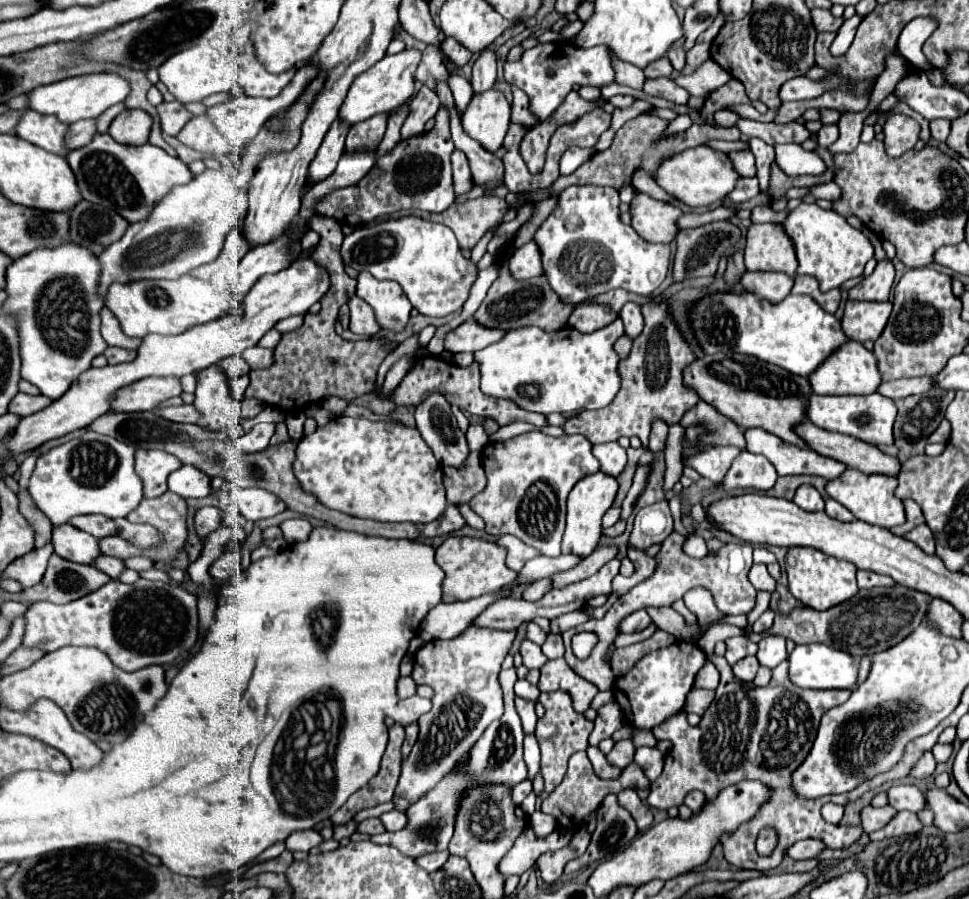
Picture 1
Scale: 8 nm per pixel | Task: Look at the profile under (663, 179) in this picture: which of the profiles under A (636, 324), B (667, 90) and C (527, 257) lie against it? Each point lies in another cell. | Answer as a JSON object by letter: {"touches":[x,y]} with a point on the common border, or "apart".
{"A":"apart","B":"apart","C":"apart"}

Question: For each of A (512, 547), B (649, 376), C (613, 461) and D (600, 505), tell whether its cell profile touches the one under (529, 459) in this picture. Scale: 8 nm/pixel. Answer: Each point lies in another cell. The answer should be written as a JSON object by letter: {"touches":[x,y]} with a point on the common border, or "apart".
{"A":{"touches":[522,541]},"B":{"touches":[582,435]},"C":{"touches":[595,457]},"D":{"touches":[566,508]}}

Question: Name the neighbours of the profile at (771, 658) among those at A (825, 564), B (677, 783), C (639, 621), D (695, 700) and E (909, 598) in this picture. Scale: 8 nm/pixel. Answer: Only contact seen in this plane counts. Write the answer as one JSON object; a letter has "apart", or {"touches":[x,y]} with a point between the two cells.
{"A":"apart","B":{"touches":[779,665]},"C":"apart","D":"apart","E":{"touches":[772,634]}}

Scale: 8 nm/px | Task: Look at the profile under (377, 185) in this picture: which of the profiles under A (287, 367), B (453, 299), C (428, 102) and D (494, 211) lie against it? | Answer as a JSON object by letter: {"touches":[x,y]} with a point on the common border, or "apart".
{"A":{"touches":[329,217]},"B":{"touches":[376,220]},"C":{"touches":[413,135]},"D":{"touches":[433,212]}}

